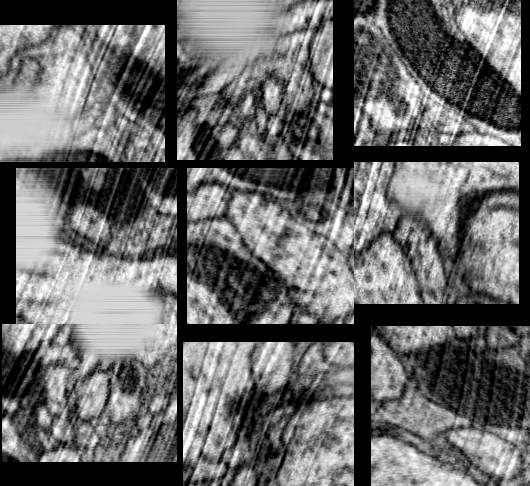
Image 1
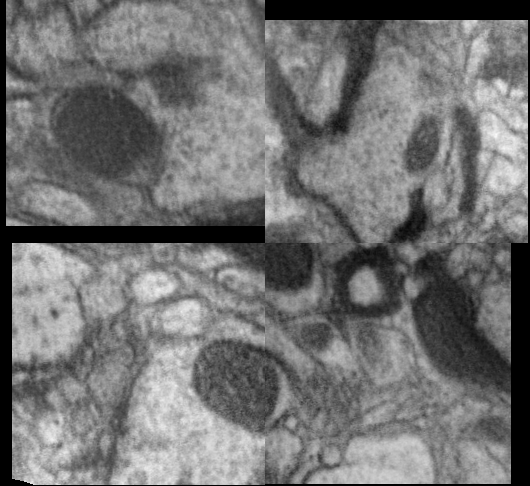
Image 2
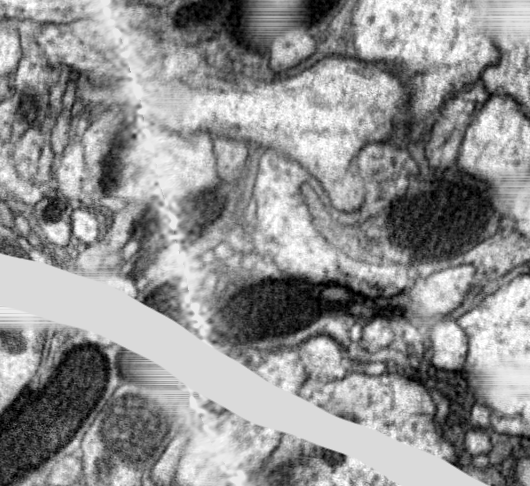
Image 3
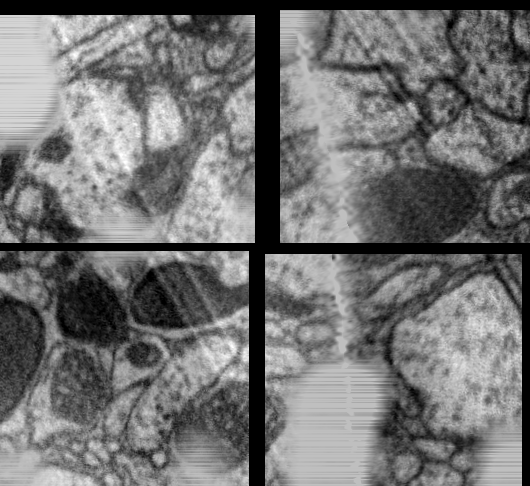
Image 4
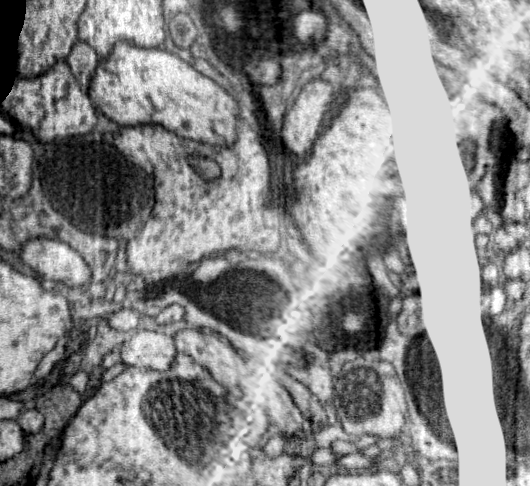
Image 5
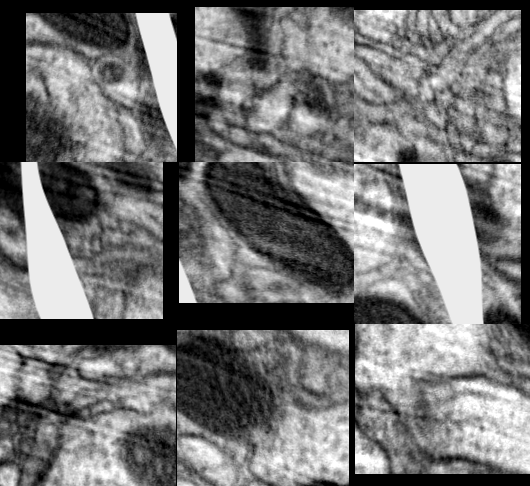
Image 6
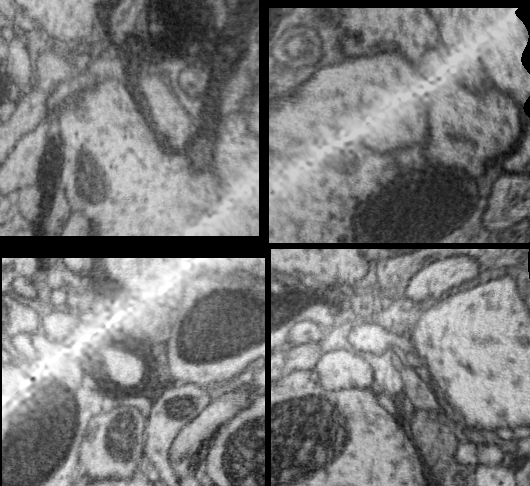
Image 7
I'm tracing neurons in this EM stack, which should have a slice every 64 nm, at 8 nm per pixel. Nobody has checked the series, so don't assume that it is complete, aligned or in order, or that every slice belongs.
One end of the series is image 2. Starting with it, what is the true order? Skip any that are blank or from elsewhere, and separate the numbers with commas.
2, 7, 5, 4, 6, 1, 3

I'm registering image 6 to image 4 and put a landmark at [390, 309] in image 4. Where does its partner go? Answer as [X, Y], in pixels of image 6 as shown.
[203, 473]

